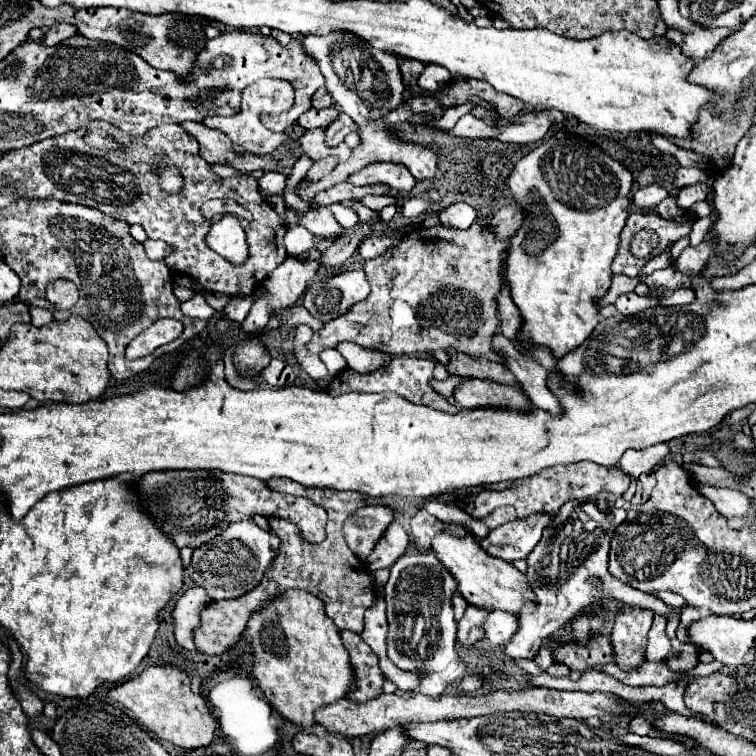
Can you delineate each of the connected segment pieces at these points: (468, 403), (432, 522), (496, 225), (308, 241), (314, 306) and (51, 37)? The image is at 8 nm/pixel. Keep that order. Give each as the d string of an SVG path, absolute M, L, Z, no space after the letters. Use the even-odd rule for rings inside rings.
M465 377L461 385L455 387L453 397L463 409L477 407L513 407L513 409L531 409L529 399L515 387L489 381L489 379L471 379Z
M421 508L416 515L411 519L411 533L415 537L415 545L417 549L429 549L431 547L431 539L441 533L441 531L447 531L455 537L465 537L469 535L469 531L461 525L449 525L449 523L441 523L434 516L429 514L425 509Z
M513 203L513 205L507 205L507 207L499 209L493 215L491 229L497 233L497 237L511 239L517 233L517 229L523 225L523 219L525 219L523 209L517 203Z
M287 227L287 233L285 233L285 247L287 247L287 255L291 257L299 257L301 253L305 253L309 247L313 247L315 239L313 235L305 229L305 227Z
M351 269L335 277L311 281L303 295L303 305L311 315L323 321L331 321L349 311L357 301L365 299L367 295L369 283L365 271Z
M59 23L59 25L53 25L53 29L47 31L47 35L41 39L41 43L51 47L51 45L57 45L57 43L61 43L63 39L67 39L71 35L77 35L77 29L73 29L73 25Z

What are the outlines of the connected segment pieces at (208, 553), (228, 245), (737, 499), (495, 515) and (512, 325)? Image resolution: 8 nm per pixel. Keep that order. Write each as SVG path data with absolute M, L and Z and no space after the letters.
M237 521L223 529L215 539L203 543L193 551L191 577L193 581L209 593L211 601L233 599L249 589L255 589L271 565L279 549L279 537L271 531L263 531L253 521Z
M223 215L213 223L207 235L207 245L233 263L239 263L247 257L245 233L235 215Z
M695 483L695 489L697 489L697 493L707 497L709 501L713 501L713 505L717 507L717 511L723 517L737 517L737 515L745 515L751 511L751 501L735 489L713 487L713 485L705 485L705 483Z
M499 507L499 509L495 509L489 517L485 517L483 521L485 521L487 527L495 529L495 527L499 527L499 525L505 525L505 523L513 521L513 519L517 519L517 513L515 513L513 507Z
M507 281L503 283L499 295L497 295L497 311L499 311L499 317L501 317L501 331L507 339L511 339L515 343L517 339L517 333L519 333L519 327L521 327L521 315L519 315L519 309L515 307L511 295L509 295L509 285Z

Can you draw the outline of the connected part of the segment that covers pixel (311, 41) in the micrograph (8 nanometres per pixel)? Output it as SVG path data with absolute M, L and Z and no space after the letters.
M337 31L337 33L331 33L329 37L309 35L309 37L301 39L301 43L305 45L305 51L313 53L313 57L317 59L321 73L325 77L325 87L329 89L335 105L341 107L341 111L345 111L359 127L361 143L351 151L351 157L345 163L339 163L323 179L309 181L305 185L297 183L295 195L299 195L309 207L315 207L313 199L317 193L321 193L337 183L347 181L349 175L353 175L359 169L367 167L369 163L377 163L377 161L401 163L411 171L411 175L417 181L433 179L435 171L437 171L439 153L433 151L431 147L423 147L415 141L397 137L391 127L381 123L387 117L387 113L391 113L393 109L397 109L403 103L405 85L403 85L403 75L399 71L399 61L395 57L389 57L389 53L377 53L377 51L369 49L369 45L365 45L365 41L357 41L357 37L351 33Z

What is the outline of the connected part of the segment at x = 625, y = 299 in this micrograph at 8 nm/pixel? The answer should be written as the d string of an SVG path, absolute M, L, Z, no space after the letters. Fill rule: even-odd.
M625 293L625 295L621 295L617 301L615 301L615 307L619 309L619 313L623 313L623 315L635 315L635 313L639 313L639 311L645 311L645 309L649 309L649 307L653 307L653 305L657 305L659 301L657 301L657 295L653 295L653 293L649 293L649 295L637 295L637 293Z

